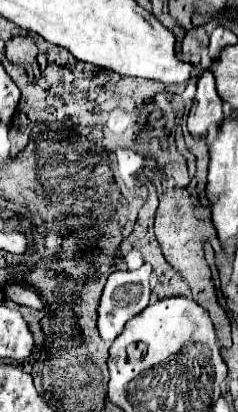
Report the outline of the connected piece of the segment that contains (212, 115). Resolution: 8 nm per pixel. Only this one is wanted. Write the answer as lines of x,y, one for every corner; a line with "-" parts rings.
204,67
200,79
198,79
198,89
194,95
194,103
190,109
188,117
188,129
194,137
208,135
212,127
218,127
222,123
222,101
220,95
216,93
216,79
212,77
210,67

